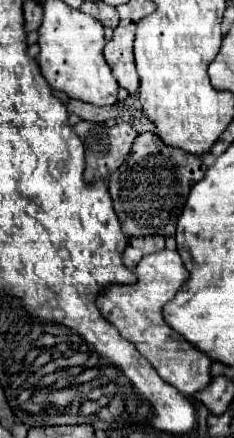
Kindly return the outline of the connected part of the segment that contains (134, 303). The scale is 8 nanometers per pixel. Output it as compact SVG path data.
M163 249L159 253L147 255L135 267L135 275L137 283L111 285L97 295L97 307L101 315L109 323L113 323L127 341L131 341L137 347L137 351L155 367L155 371L165 383L173 385L187 397L205 389L211 381L211 359L205 353L193 349L187 341L183 341L169 325L165 325L161 315L163 305L175 297L175 293L189 277L179 253Z

